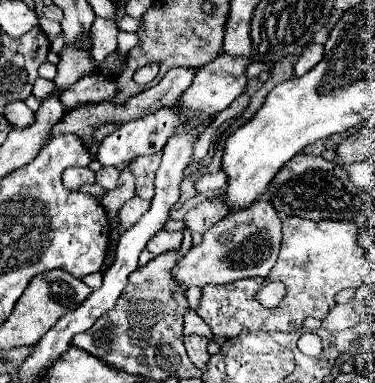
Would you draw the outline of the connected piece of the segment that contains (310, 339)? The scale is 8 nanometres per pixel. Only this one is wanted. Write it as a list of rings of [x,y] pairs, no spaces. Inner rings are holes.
[[[304,333],[301,335],[297,342],[297,346],[306,356],[319,357],[322,350],[322,341],[318,335],[315,333]]]

